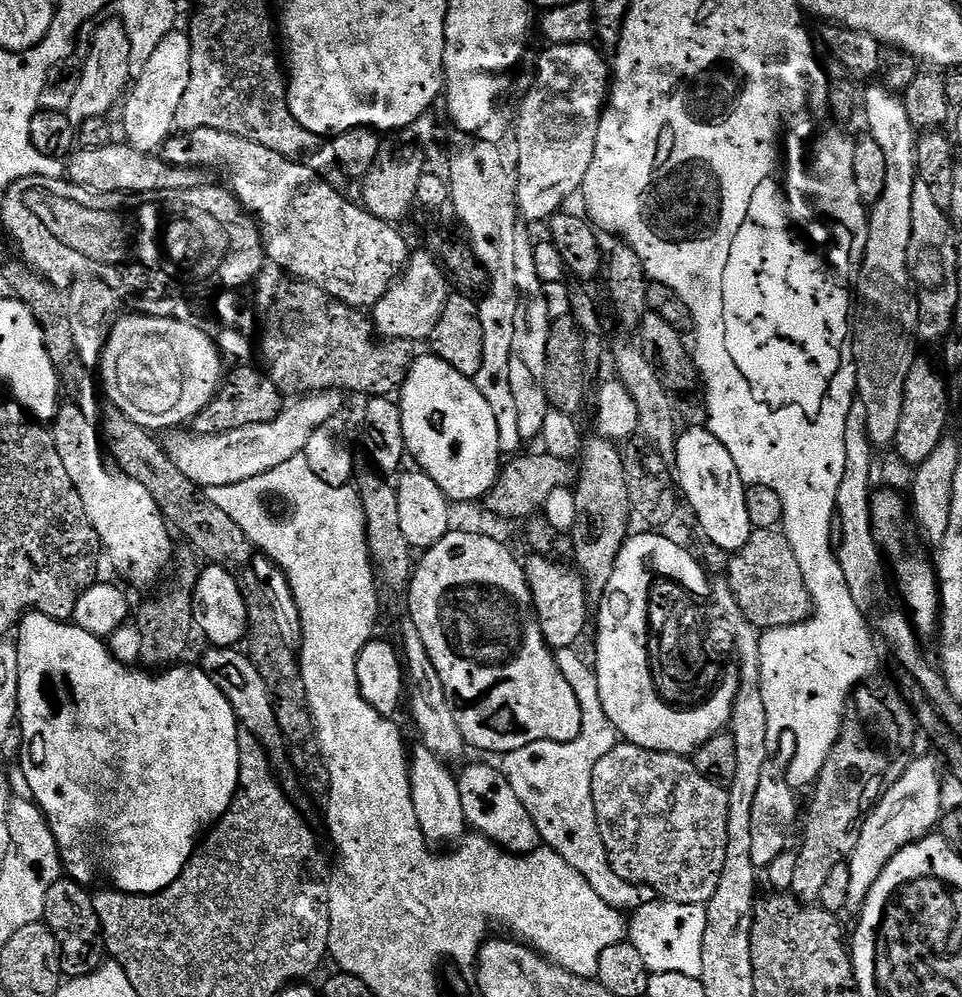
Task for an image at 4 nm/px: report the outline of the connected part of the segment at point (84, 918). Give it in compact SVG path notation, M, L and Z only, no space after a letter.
M62 878L58 882L54 882L54 886L50 886L50 891L46 893L46 910L44 911L43 923L48 925L49 930L58 942L60 947L60 970L68 978L88 976L91 972L97 972L106 960L104 931L98 922L98 910L94 910L92 898L93 893L85 885L78 884L71 878Z

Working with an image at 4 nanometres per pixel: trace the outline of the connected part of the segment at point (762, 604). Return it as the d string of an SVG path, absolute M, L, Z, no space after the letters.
M757 528L741 549L731 553L726 571L728 588L743 619L757 630L802 624L812 614L812 595L806 590L802 566L794 558L787 535L771 528Z

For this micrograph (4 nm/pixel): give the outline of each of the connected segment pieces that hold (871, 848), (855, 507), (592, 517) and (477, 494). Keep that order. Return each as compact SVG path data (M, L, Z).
M935 755L932 756L920 756L902 768L896 779L885 788L884 795L866 818L858 834L858 846L854 846L846 861L850 866L850 898L847 906L849 913L859 913L866 902L866 894L870 894L870 886L874 886L878 874L882 874L894 854L923 841L920 839L931 828L933 831L939 825L944 780L942 775L940 776L941 761Z
M858 398L853 401L846 422L846 471L838 488L836 509L842 518L843 530L843 541L837 547L839 565L846 575L846 582L850 586L854 602L860 610L870 614L880 600L880 592L874 588L874 584L882 576L882 560L878 552L876 531L872 527L872 487L869 482L870 468L874 461L874 445L869 441L866 421L866 404Z
M585 439L584 450L578 461L578 479L574 485L578 514L574 518L574 526L570 535L575 567L584 578L584 585L588 587L589 597L599 598L603 596L606 586L610 582L610 574L614 574L614 562L618 558L625 540L629 537L628 523L633 511L630 502L630 490L626 486L626 466L624 465L623 451L611 440L595 439Z
M426 354L426 356L417 355L413 359L412 367L408 369L408 376L404 379L404 386L398 393L398 403L400 413L402 414L402 434L406 438L408 456L411 459L416 459L415 467L430 478L434 478L434 482L443 490L444 495L448 497L449 501L483 501L489 490L494 486L494 482L500 476L502 453L498 446L498 422L494 422L494 410L490 410L490 402L486 402L486 398L482 398L482 394L476 389L475 379L464 377L454 366L448 365L446 361L440 360L439 357L433 354Z

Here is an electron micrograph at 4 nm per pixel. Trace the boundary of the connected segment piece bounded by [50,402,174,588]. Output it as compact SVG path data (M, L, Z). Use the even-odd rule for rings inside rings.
M71 402L61 403L50 431L58 446L70 479L86 506L86 515L98 534L103 551L112 564L136 588L148 588L161 583L160 575L169 571L174 560L170 525L160 507L150 498L150 490L130 478L106 455L99 431ZM168 568L168 569L167 569ZM160 580L160 581L159 581Z

